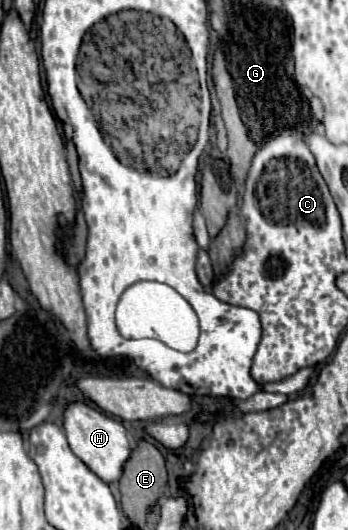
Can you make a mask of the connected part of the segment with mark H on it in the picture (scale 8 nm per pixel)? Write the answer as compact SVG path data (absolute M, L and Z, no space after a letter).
M72 404L64 412L64 430L68 436L68 444L72 452L106 484L114 484L120 480L120 474L124 472L124 462L128 462L132 450L128 444L128 432L122 426L122 422L106 416L98 408L92 408L88 404Z

